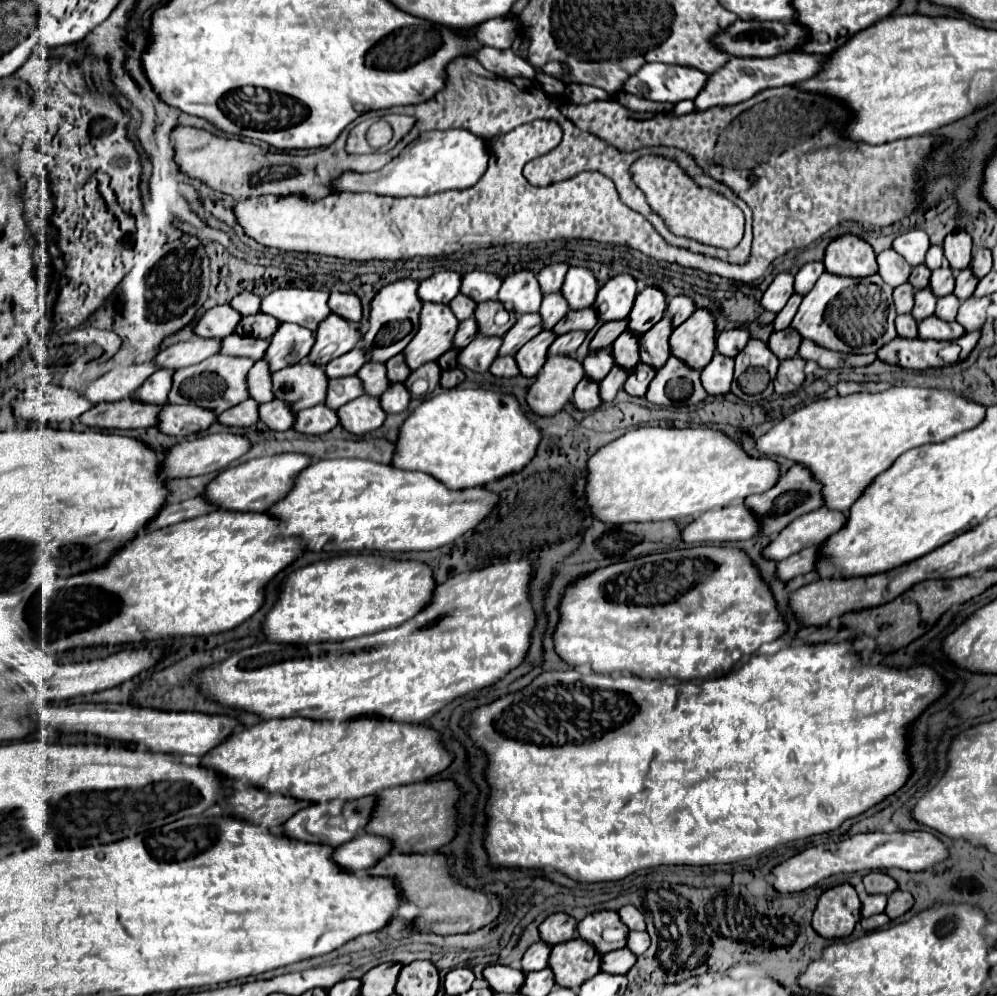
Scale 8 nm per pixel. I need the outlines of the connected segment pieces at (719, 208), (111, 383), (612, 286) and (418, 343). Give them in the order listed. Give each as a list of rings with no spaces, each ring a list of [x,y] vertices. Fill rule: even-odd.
[[[654,155],[640,157],[632,165],[632,179],[644,191],[652,211],[664,219],[666,227],[674,235],[688,237],[698,243],[722,249],[734,249],[740,243],[744,235],[742,211],[720,193],[700,189],[692,179],[688,179],[688,175],[674,161]]]
[[[152,363],[142,365],[130,365],[130,367],[116,367],[108,373],[104,373],[100,379],[92,381],[84,391],[84,399],[88,399],[92,405],[102,401],[122,401],[132,397],[132,391],[152,375],[152,371],[158,371],[158,367],[152,367]]]
[[[618,275],[614,279],[610,279],[596,297],[594,305],[608,305],[608,311],[600,317],[600,323],[608,323],[608,321],[618,321],[628,317],[628,311],[632,309],[636,297],[636,281],[630,275]]]
[[[424,303],[420,311],[420,325],[412,341],[402,351],[410,371],[428,361],[436,361],[444,351],[452,347],[452,335],[458,327],[456,317],[448,305]]]

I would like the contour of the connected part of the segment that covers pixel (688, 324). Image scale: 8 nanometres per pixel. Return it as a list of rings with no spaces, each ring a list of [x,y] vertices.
[[[696,309],[690,319],[676,327],[670,335],[670,353],[684,361],[690,369],[702,371],[716,351],[714,319],[706,309]]]

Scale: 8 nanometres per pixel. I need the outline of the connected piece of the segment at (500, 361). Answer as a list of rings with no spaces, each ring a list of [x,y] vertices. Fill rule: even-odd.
[[[498,357],[492,367],[490,367],[490,373],[494,377],[500,377],[500,379],[512,379],[518,375],[518,367],[514,363],[514,357]]]

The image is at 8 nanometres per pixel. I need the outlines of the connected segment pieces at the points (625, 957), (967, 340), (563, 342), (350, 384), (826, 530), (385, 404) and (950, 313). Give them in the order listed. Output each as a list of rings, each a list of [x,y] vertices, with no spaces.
[[[626,947],[620,951],[612,951],[600,957],[600,971],[604,973],[612,973],[612,975],[626,975],[632,965],[636,963],[636,955],[632,955],[632,951],[628,951]]]
[[[980,331],[966,333],[966,335],[962,335],[962,337],[958,339],[958,345],[962,347],[962,361],[970,355],[970,351],[972,351],[972,349],[974,349],[974,345],[978,343],[978,339],[980,339]]]
[[[570,331],[568,335],[560,335],[548,349],[548,355],[574,355],[580,343],[584,341],[584,331]]]
[[[354,375],[352,377],[344,377],[344,379],[330,379],[324,405],[326,407],[332,407],[336,411],[344,403],[360,397],[362,393],[364,391],[360,391],[360,381],[354,379]]]
[[[820,507],[812,513],[802,515],[800,519],[794,519],[788,527],[784,527],[764,549],[762,557],[770,561],[782,561],[804,547],[820,545],[826,537],[836,533],[844,525],[846,515],[840,511],[828,511],[826,507]]]
[[[402,383],[390,385],[380,395],[380,407],[386,413],[402,413],[402,411],[408,409],[408,403],[410,403],[410,395],[408,395],[408,389]]]
[[[948,295],[948,297],[936,301],[934,315],[940,317],[940,319],[944,319],[944,321],[954,321],[958,307],[960,307],[960,299],[956,299],[954,295]]]

